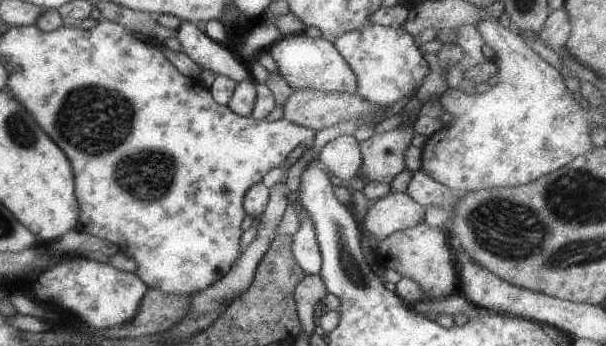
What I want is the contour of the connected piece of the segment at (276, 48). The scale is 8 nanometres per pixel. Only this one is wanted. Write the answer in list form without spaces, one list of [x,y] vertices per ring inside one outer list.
[[[306,32],[281,36],[269,48],[269,54],[276,61],[276,68],[286,83],[296,90],[316,89],[324,92],[354,94],[357,87],[356,74],[331,41],[322,37],[312,38]]]

